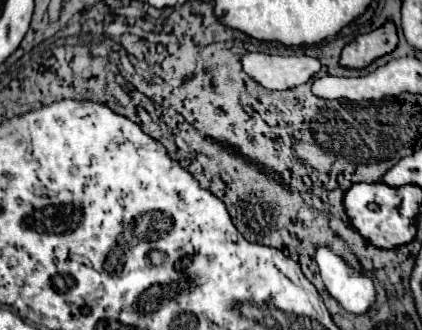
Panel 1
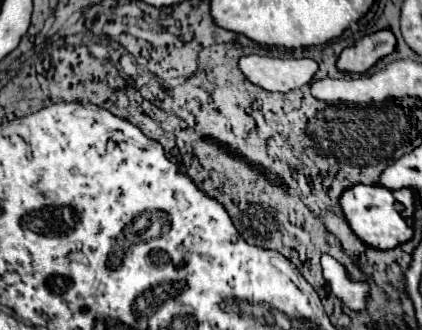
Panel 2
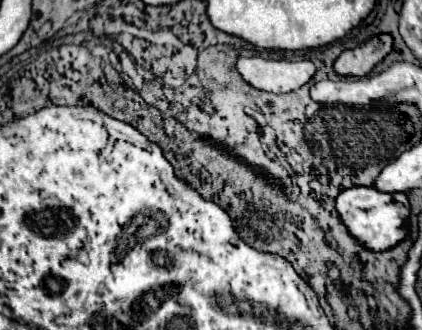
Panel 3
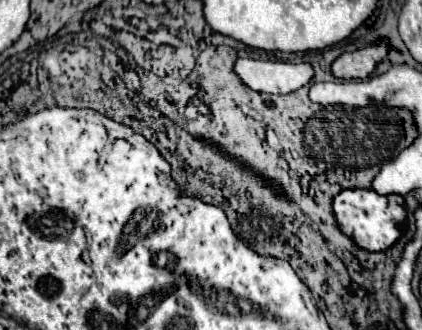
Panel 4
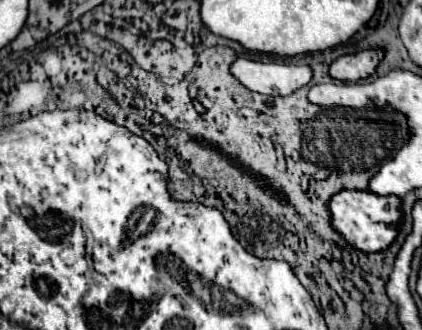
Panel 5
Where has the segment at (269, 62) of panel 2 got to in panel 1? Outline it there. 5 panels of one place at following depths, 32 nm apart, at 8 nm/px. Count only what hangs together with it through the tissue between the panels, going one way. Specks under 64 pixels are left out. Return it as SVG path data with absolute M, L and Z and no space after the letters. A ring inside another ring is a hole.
M250 52L242 58L244 72L268 90L290 90L308 82L320 68L314 56L272 56Z

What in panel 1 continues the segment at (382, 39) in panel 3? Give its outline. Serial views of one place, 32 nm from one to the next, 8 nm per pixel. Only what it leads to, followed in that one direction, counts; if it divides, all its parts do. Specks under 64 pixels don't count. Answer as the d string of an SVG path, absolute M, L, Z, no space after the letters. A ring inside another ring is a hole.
M386 20L380 28L354 38L342 50L342 66L364 68L376 58L390 54L398 44L398 34L394 22Z

